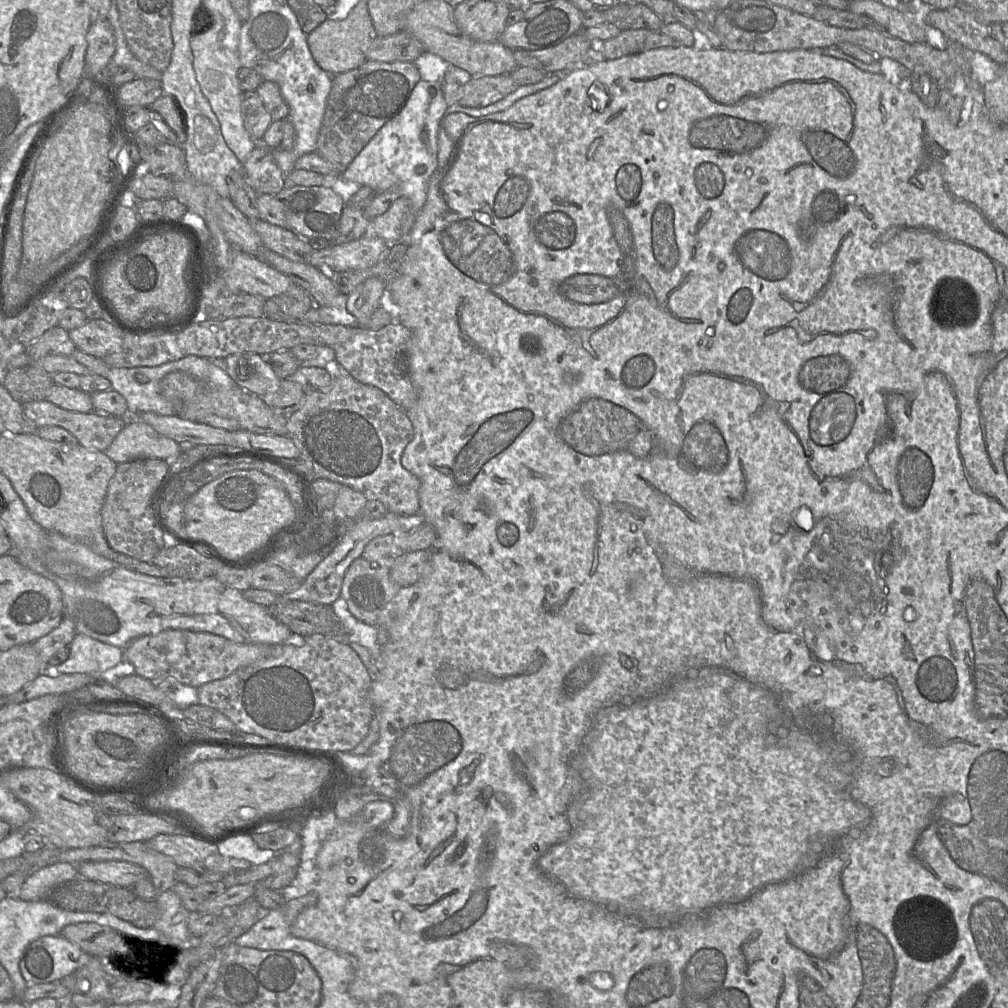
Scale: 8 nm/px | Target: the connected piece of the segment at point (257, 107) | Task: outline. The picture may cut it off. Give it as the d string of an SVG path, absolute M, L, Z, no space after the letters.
M257 91L242 93L241 115L247 133L256 142L261 142L263 135L273 121Z

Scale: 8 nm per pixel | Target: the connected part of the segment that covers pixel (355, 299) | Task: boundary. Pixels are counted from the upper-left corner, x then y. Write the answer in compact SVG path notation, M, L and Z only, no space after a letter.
M371 277L359 284L350 294L345 296L345 306L349 313L357 319L357 327L367 327L373 312L380 306L383 296L386 296L387 285L377 277Z

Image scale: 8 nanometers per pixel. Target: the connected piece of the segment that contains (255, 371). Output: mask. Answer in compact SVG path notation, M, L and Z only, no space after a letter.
M242 352L223 359L224 370L236 384L262 397L274 395L280 387L281 379L275 374L266 356Z

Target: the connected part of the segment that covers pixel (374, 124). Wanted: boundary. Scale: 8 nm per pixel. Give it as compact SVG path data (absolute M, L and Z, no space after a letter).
M366 60L359 67L332 76L316 152L342 175L379 129L405 107L415 85L421 80L414 62Z

